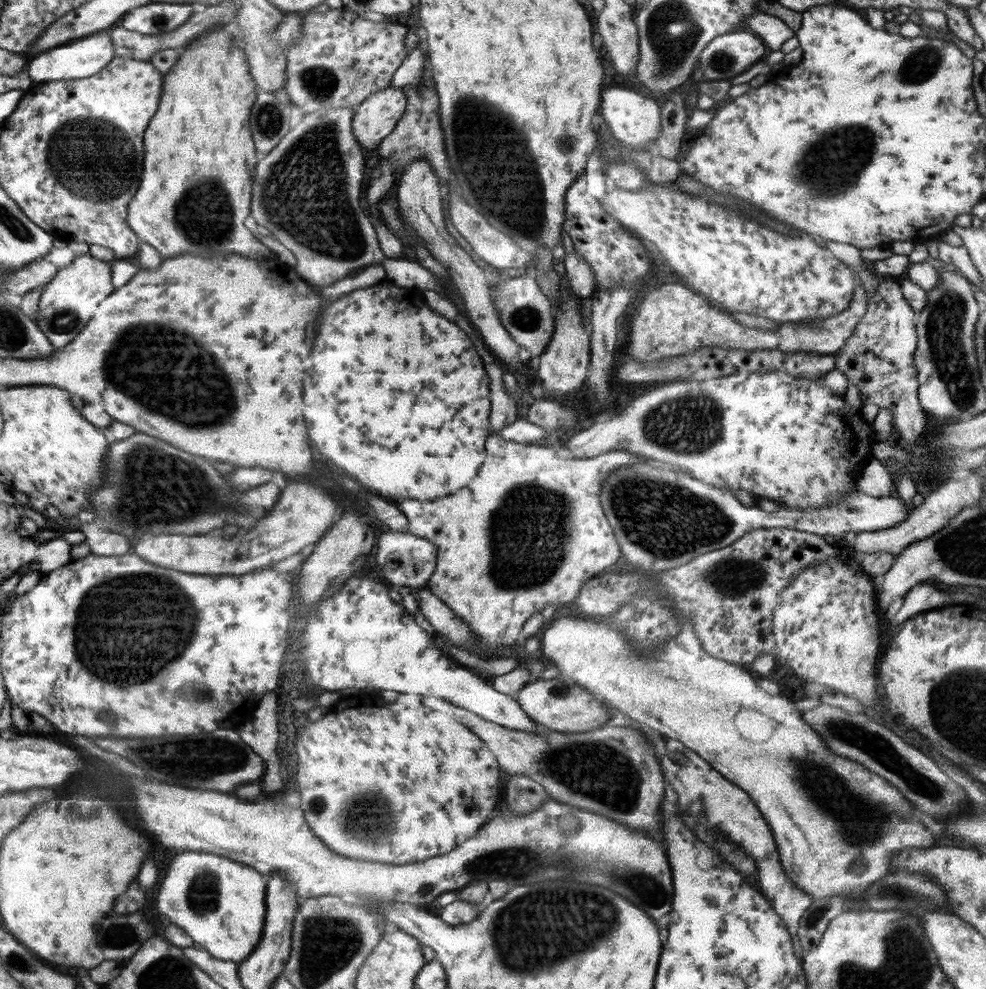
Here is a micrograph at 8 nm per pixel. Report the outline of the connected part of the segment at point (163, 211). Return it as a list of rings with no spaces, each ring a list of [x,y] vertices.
[[[214,27],[205,35],[196,37],[195,40],[183,49],[179,50],[178,62],[174,64],[170,72],[164,76],[162,82],[162,96],[158,105],[158,110],[150,119],[146,134],[144,134],[144,154],[143,154],[143,173],[141,181],[136,191],[136,195],[130,199],[127,208],[127,223],[129,227],[138,235],[140,241],[147,242],[150,246],[158,251],[162,260],[164,258],[174,258],[180,256],[178,252],[192,252],[196,256],[214,256],[214,254],[222,254],[222,252],[234,252],[234,254],[242,254],[242,256],[250,256],[250,260],[268,260],[271,264],[272,256],[276,254],[268,249],[263,243],[256,240],[256,236],[244,226],[244,218],[250,216],[250,196],[252,196],[252,182],[254,182],[254,168],[257,162],[256,149],[253,141],[252,133],[250,133],[250,111],[254,101],[256,101],[256,83],[250,76],[250,68],[246,62],[245,52],[233,43],[233,36],[230,34],[229,27]]]

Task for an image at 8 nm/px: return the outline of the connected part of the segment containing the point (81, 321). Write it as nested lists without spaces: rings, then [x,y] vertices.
[[[90,253],[77,256],[43,287],[35,323],[54,348],[62,348],[78,336],[78,333],[95,315],[99,304],[114,289],[110,262],[96,259]]]

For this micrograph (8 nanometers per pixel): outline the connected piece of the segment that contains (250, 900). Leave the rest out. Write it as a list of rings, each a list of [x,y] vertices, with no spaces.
[[[178,852],[168,864],[156,896],[156,910],[179,926],[214,958],[241,963],[257,947],[265,923],[263,874],[225,856]]]

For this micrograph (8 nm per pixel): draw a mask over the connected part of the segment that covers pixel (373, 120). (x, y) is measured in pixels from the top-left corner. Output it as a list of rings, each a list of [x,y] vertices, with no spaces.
[[[392,85],[370,95],[355,110],[352,131],[359,145],[374,150],[389,136],[406,110],[404,90]]]

